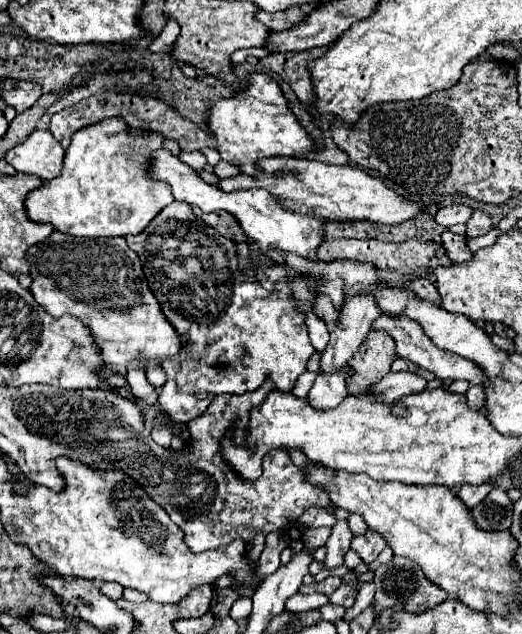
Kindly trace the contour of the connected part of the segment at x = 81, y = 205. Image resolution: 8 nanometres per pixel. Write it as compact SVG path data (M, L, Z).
M109 118L95 126L79 130L71 146L65 150L63 170L57 178L43 182L25 198L25 212L31 222L53 224L55 230L71 236L105 238L105 236L129 236L141 234L151 218L155 218L167 204L173 202L171 186L167 182L155 182L147 176L147 160L153 150L163 144L163 134L149 132L147 136L131 136L125 132L125 122L121 118Z

